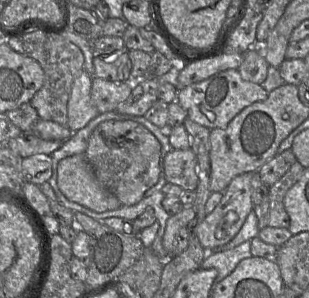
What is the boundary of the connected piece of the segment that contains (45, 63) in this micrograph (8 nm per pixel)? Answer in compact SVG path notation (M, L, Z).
M40 30L21 37L25 54L37 61L44 72L43 86L29 103L36 109L42 120L53 121L67 126L67 103L74 80L84 71L84 55L79 47L59 34L50 34Z

